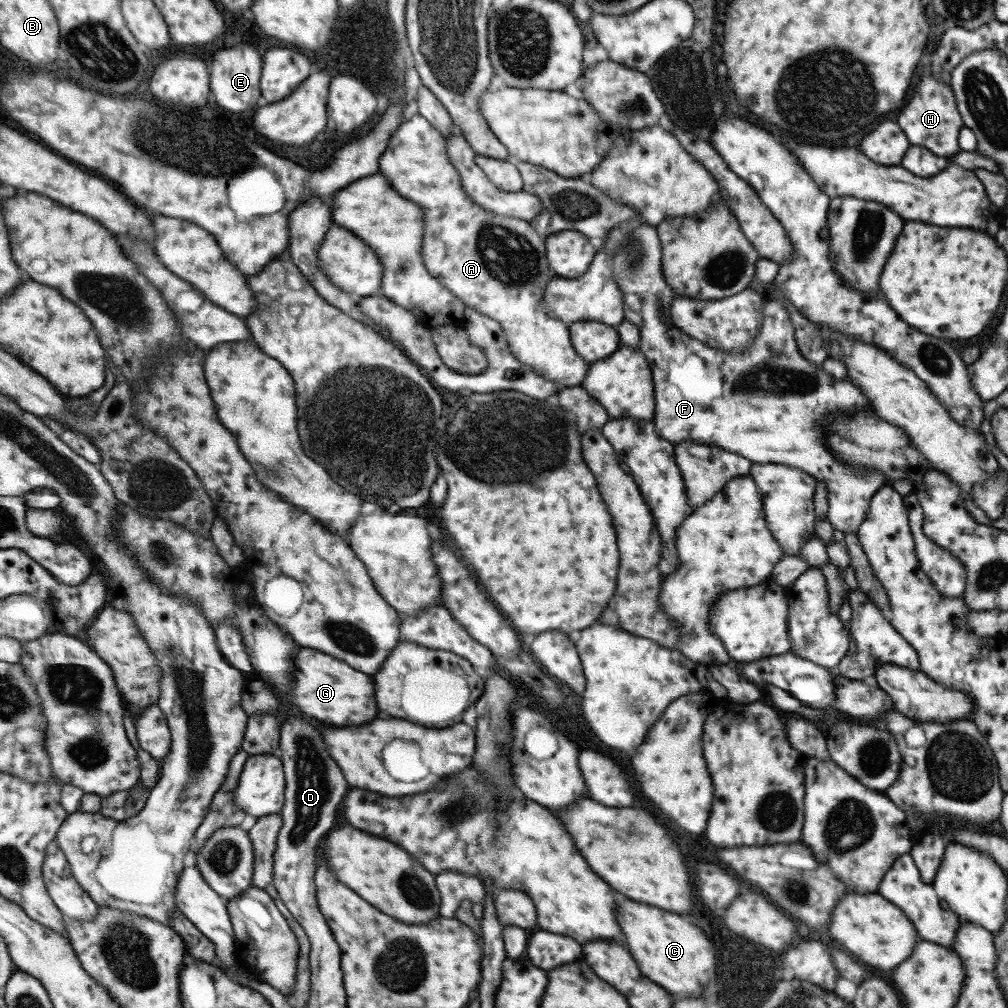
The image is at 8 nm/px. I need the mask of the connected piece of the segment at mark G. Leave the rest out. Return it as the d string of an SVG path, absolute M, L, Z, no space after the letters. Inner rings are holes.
M302 647L294 661L295 680L290 694L305 715L315 716L317 720L335 726L361 726L377 718L379 708L375 700L374 675L361 672L346 661L314 648Z

